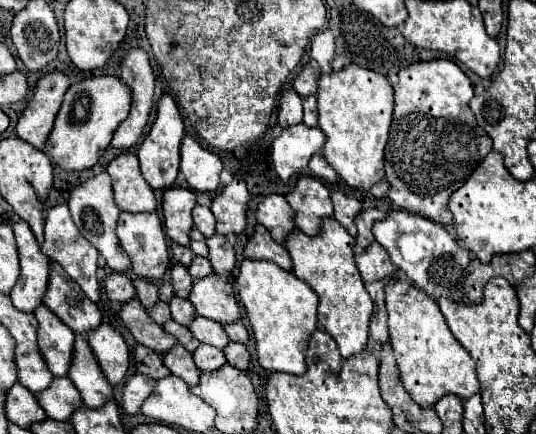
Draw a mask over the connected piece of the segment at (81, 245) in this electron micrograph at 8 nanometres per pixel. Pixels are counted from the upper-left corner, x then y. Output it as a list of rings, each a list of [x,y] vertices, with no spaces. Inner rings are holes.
[[[62,203],[62,205],[56,205],[48,211],[48,217],[46,217],[46,229],[44,229],[44,243],[40,247],[40,251],[62,265],[62,269],[70,275],[70,279],[74,279],[80,289],[86,293],[86,297],[90,301],[98,301],[100,297],[100,285],[98,285],[98,279],[96,279],[96,261],[98,261],[98,251],[86,241],[86,237],[82,237],[82,233],[78,231],[78,227],[74,225],[72,217],[70,217],[70,211],[68,211],[68,205]]]

